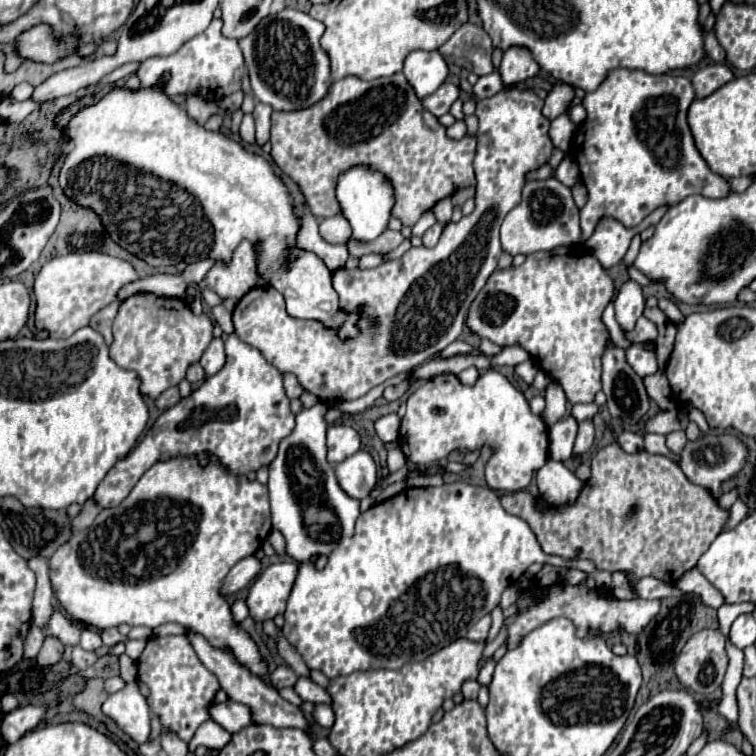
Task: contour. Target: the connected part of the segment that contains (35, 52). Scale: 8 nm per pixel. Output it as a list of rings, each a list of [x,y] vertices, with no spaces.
[[[46,24],[26,30],[16,40],[16,48],[24,58],[34,62],[46,62],[46,64],[62,60],[68,52],[76,50],[78,44],[80,40],[76,36],[66,36],[62,40],[56,40]]]

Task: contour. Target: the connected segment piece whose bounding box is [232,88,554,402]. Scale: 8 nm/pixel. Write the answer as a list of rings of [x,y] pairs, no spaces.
[[[502,90],[492,98],[476,102],[476,116],[480,122],[476,140],[476,208],[472,214],[462,216],[458,222],[446,224],[440,242],[434,248],[410,248],[402,258],[380,264],[370,270],[348,270],[340,268],[332,274],[332,286],[338,292],[340,310],[346,314],[358,316],[358,334],[354,338],[340,338],[334,328],[322,326],[322,322],[290,318],[286,314],[286,302],[278,290],[272,286],[252,288],[234,308],[232,322],[234,332],[242,342],[258,348],[264,358],[276,366],[282,374],[290,372],[298,378],[300,386],[312,394],[316,394],[322,402],[334,400],[356,400],[368,394],[374,386],[418,368],[434,354],[442,352],[448,344],[452,344],[466,322],[468,306],[476,298],[476,294],[484,288],[488,276],[496,270],[498,258],[502,254],[500,246],[500,224],[504,216],[518,206],[522,196],[522,186],[526,184],[526,174],[530,170],[538,170],[550,160],[554,150],[552,140],[548,136],[550,120],[542,116],[544,100],[538,98],[532,90]]]

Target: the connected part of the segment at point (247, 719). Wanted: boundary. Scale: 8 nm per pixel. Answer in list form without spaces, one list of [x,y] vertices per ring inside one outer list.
[[[232,700],[212,704],[210,706],[210,716],[214,722],[218,722],[222,728],[226,728],[230,734],[236,734],[238,730],[254,724],[250,708]]]

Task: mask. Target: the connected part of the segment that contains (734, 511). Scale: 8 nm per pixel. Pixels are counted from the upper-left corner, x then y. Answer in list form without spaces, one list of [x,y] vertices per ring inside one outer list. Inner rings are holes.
[[[736,500],[736,502],[732,504],[732,508],[730,508],[730,512],[728,512],[728,518],[726,518],[724,526],[722,526],[722,532],[732,530],[732,528],[734,528],[738,522],[742,522],[742,518],[746,516],[746,512],[748,512],[746,504],[744,504],[742,500]]]

